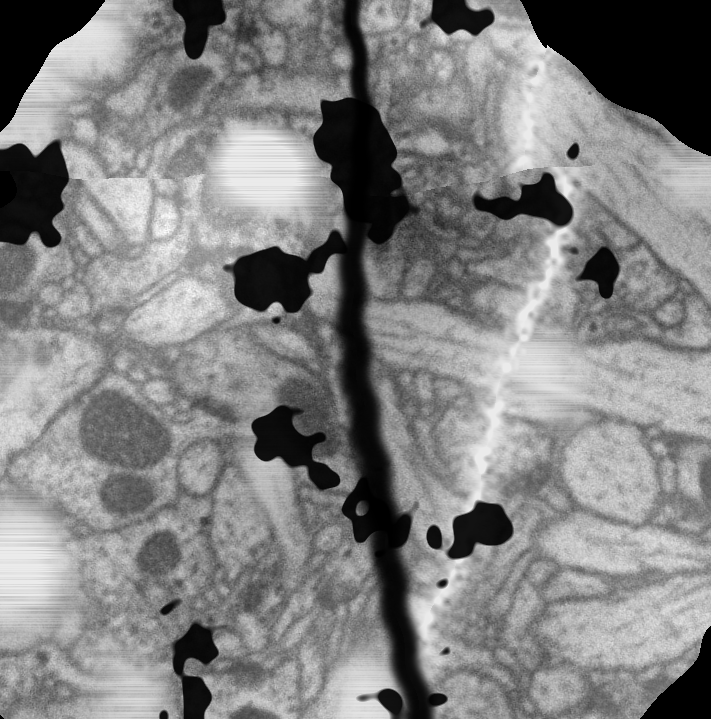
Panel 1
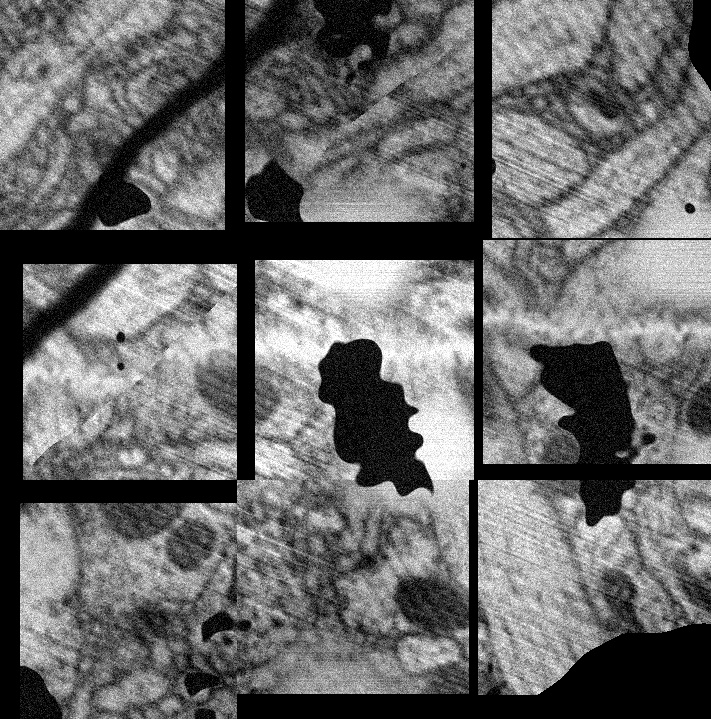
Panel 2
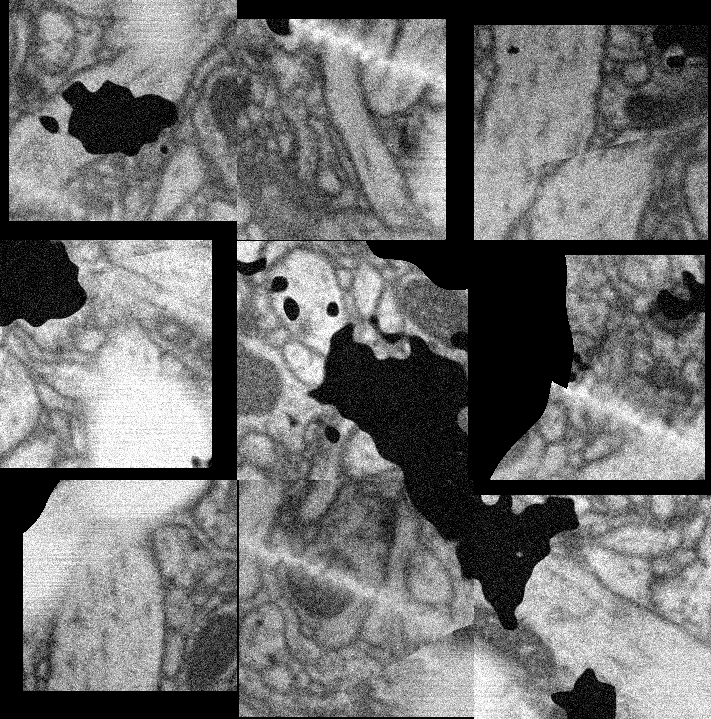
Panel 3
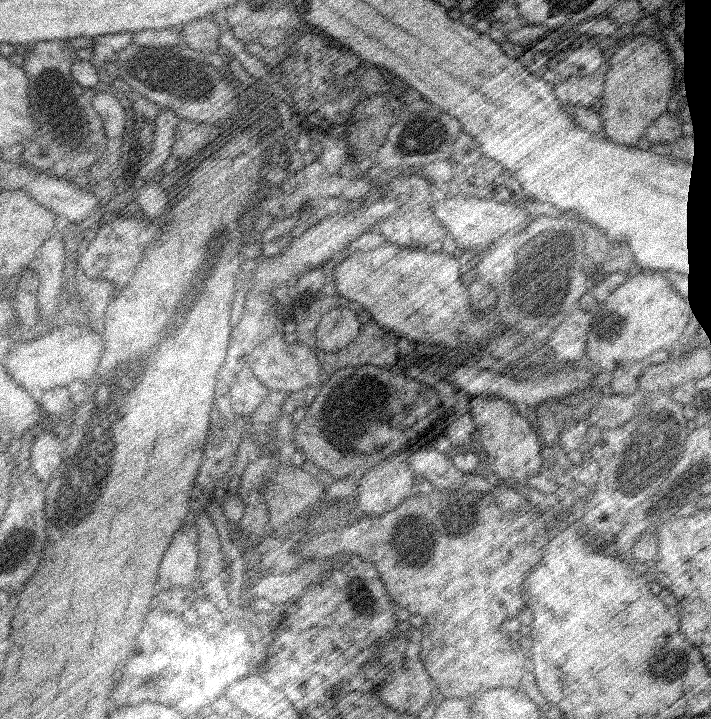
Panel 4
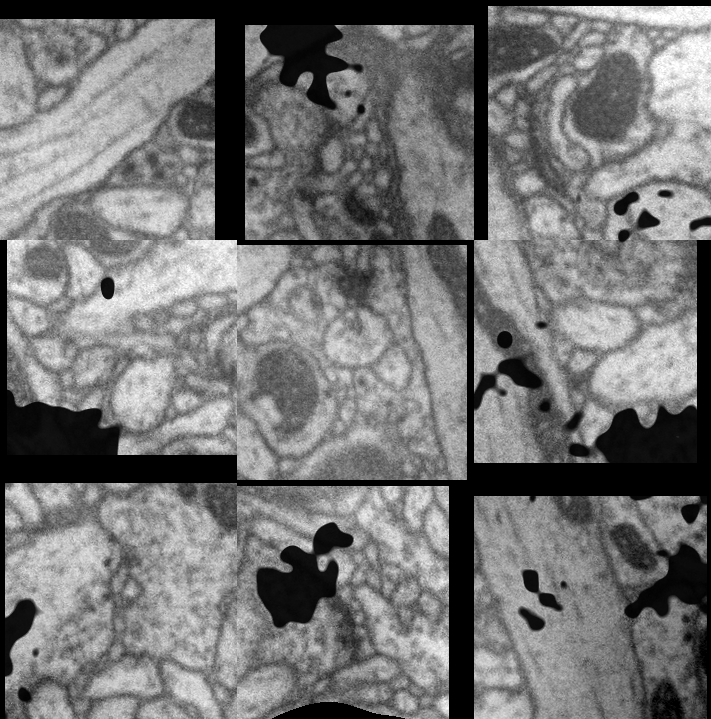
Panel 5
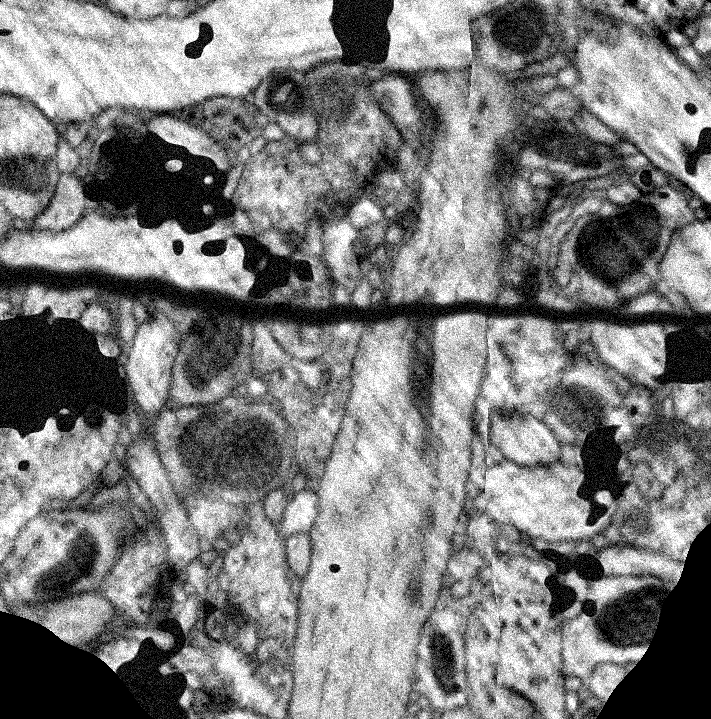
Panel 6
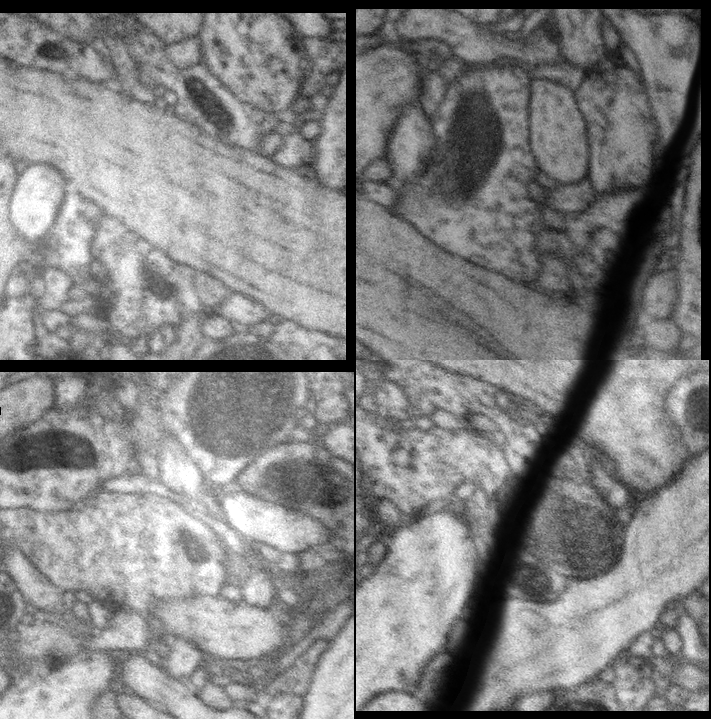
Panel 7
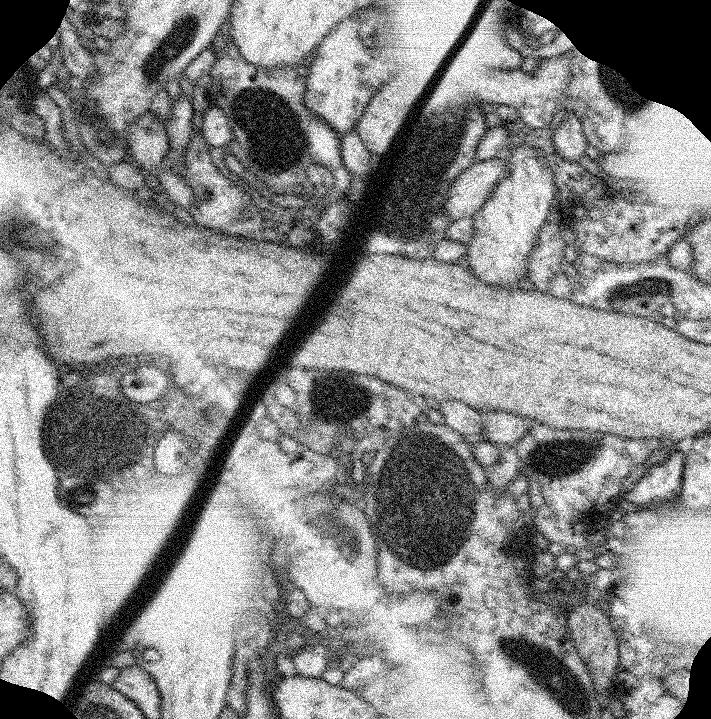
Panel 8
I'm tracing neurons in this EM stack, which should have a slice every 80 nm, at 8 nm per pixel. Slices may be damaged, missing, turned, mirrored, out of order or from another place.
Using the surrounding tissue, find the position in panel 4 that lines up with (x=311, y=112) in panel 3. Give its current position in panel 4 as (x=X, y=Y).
(x=312, y=201)

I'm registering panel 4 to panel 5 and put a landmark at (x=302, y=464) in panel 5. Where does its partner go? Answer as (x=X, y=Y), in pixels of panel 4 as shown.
(x=338, y=489)

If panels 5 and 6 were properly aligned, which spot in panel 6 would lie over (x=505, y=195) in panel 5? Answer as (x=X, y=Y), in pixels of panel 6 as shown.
(x=483, y=273)

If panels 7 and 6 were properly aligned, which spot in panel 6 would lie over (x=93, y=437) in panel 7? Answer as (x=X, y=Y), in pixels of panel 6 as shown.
(x=108, y=541)

